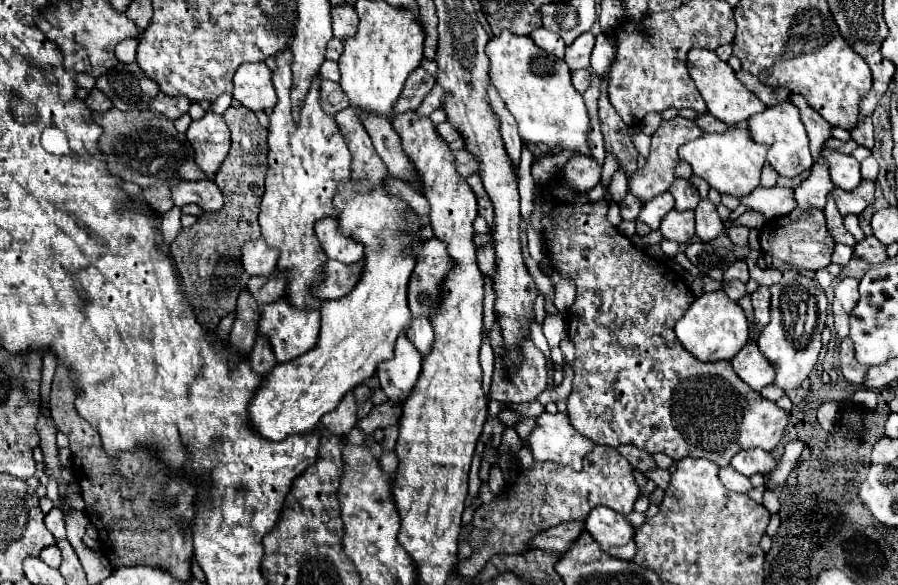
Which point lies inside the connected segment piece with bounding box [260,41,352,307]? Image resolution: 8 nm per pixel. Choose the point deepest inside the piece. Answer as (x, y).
(306, 158)

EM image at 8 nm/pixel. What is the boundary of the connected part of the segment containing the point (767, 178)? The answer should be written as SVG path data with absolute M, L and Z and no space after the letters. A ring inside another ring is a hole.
M768 163L762 169L762 179L760 179L760 187L774 187L778 179L778 173L774 171L774 167L770 167Z

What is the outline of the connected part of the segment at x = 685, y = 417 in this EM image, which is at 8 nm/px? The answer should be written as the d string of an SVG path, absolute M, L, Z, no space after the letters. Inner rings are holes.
M552 181L550 185L538 189L544 205L544 219L542 219L542 231L544 231L544 243L546 243L546 251L550 257L552 267L556 267L562 275L570 275L576 281L576 301L574 305L568 309L568 337L572 337L574 347L576 347L576 359L574 359L574 389L568 397L568 417L572 421L572 425L586 435L588 439L592 439L596 445L608 445L608 447L618 447L618 445L634 445L638 449L644 449L648 453L666 453L668 457L672 457L674 461L684 459L684 457L702 457L708 459L712 463L716 463L718 467L726 467L730 465L730 459L742 451L742 449L764 449L764 451L772 451L778 443L780 437L784 433L786 427L786 413L772 401L766 401L760 393L756 393L754 389L746 387L746 383L742 383L742 379L738 379L738 375L734 375L730 361L716 361L716 363L702 363L698 359L694 359L676 339L674 335L674 323L686 313L686 309L692 305L694 297L690 287L678 279L674 273L666 273L672 271L666 263L652 259L650 255L642 253L640 249L636 249L636 245L624 237L612 223L606 221L606 211L608 211L608 201L596 201L590 203L586 199L586 195L574 195L574 191L562 191L562 185L558 185L558 181Z

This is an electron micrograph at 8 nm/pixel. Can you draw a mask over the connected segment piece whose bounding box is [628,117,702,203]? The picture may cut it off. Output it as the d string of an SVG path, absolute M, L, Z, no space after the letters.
M674 117L670 121L662 121L658 131L652 135L652 145L650 145L650 155L646 159L646 165L642 169L636 169L636 173L632 173L632 177L628 179L628 189L630 193L640 199L640 201L650 201L656 195L662 195L664 191L670 189L672 181L674 181L674 167L678 163L678 147L694 141L698 135L702 135L702 131L696 127L694 121L690 119L682 119L682 117Z

